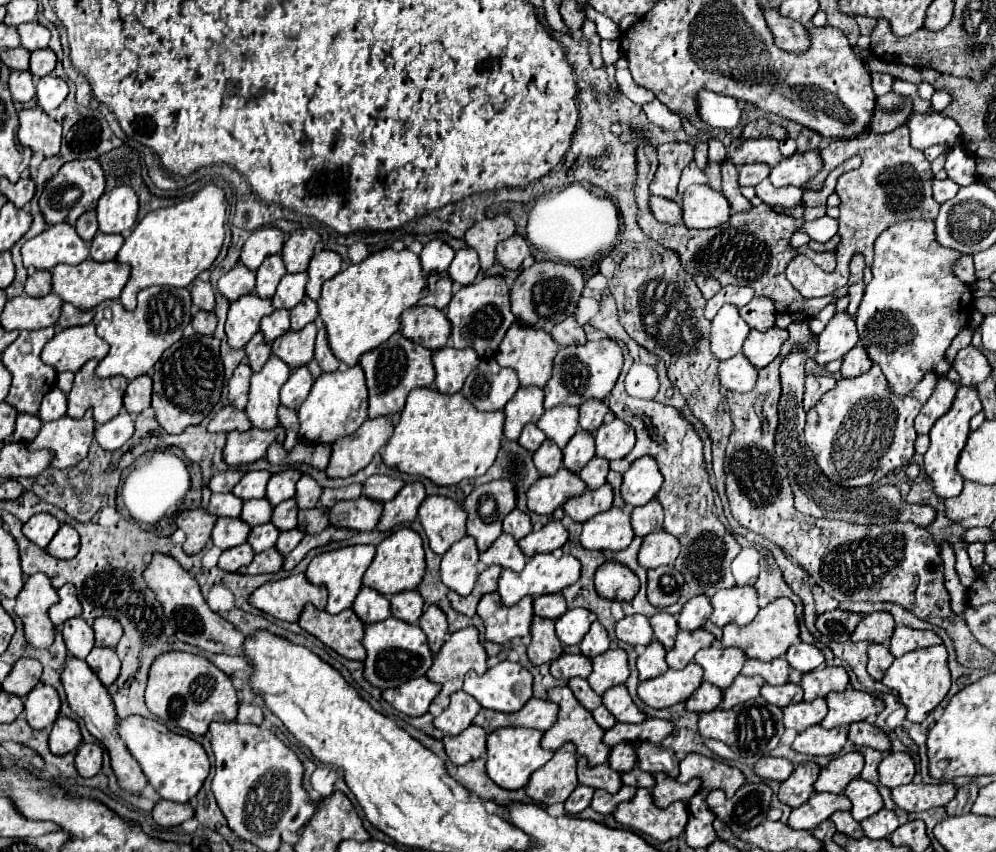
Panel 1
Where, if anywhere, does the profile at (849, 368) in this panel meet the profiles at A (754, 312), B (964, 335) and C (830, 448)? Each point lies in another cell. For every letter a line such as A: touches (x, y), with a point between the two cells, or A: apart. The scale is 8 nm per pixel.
A: apart
B: apart
C: touches (857, 376)

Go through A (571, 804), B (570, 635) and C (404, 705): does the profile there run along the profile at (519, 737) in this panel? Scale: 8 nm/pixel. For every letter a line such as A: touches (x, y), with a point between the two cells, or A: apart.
A: apart
B: apart
C: apart

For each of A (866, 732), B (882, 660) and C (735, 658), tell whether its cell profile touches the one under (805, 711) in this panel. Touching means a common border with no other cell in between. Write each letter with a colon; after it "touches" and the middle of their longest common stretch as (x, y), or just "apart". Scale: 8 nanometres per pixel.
A: apart
B: apart
C: apart

